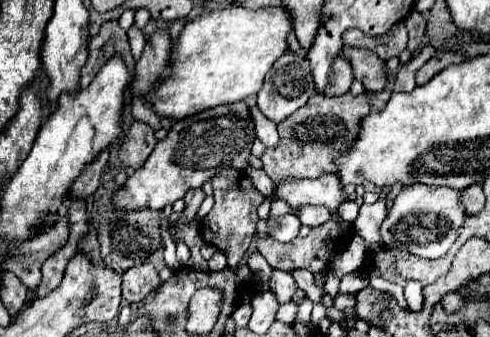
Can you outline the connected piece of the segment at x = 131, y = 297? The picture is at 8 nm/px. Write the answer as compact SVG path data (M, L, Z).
M150 263L132 267L122 275L122 297L128 303L142 303L160 283L158 271Z

